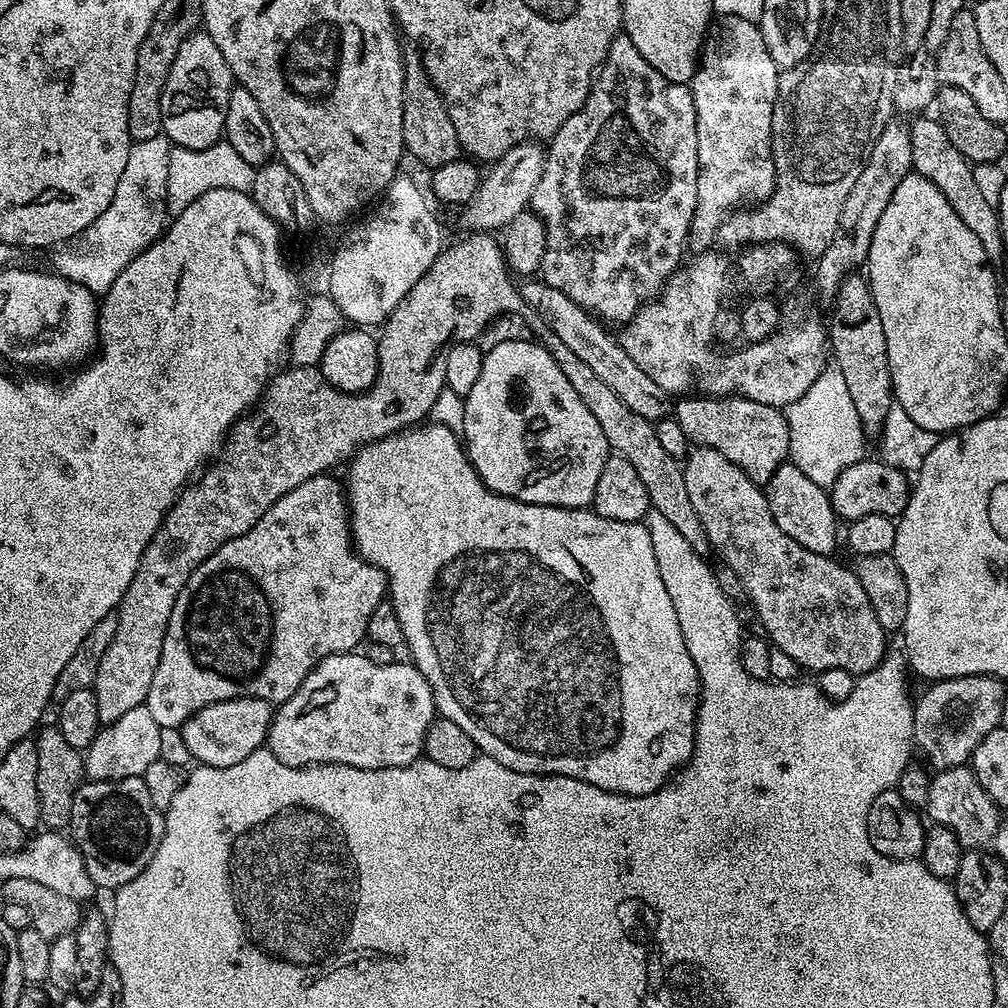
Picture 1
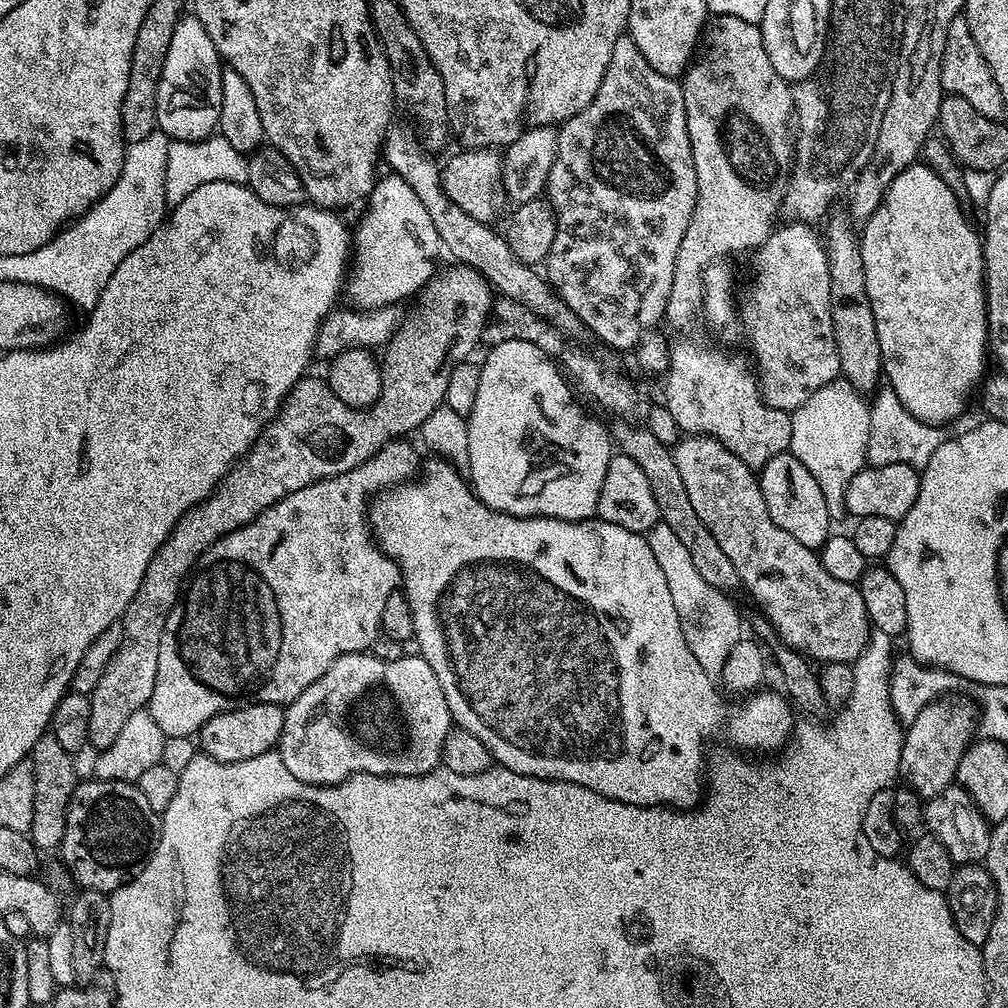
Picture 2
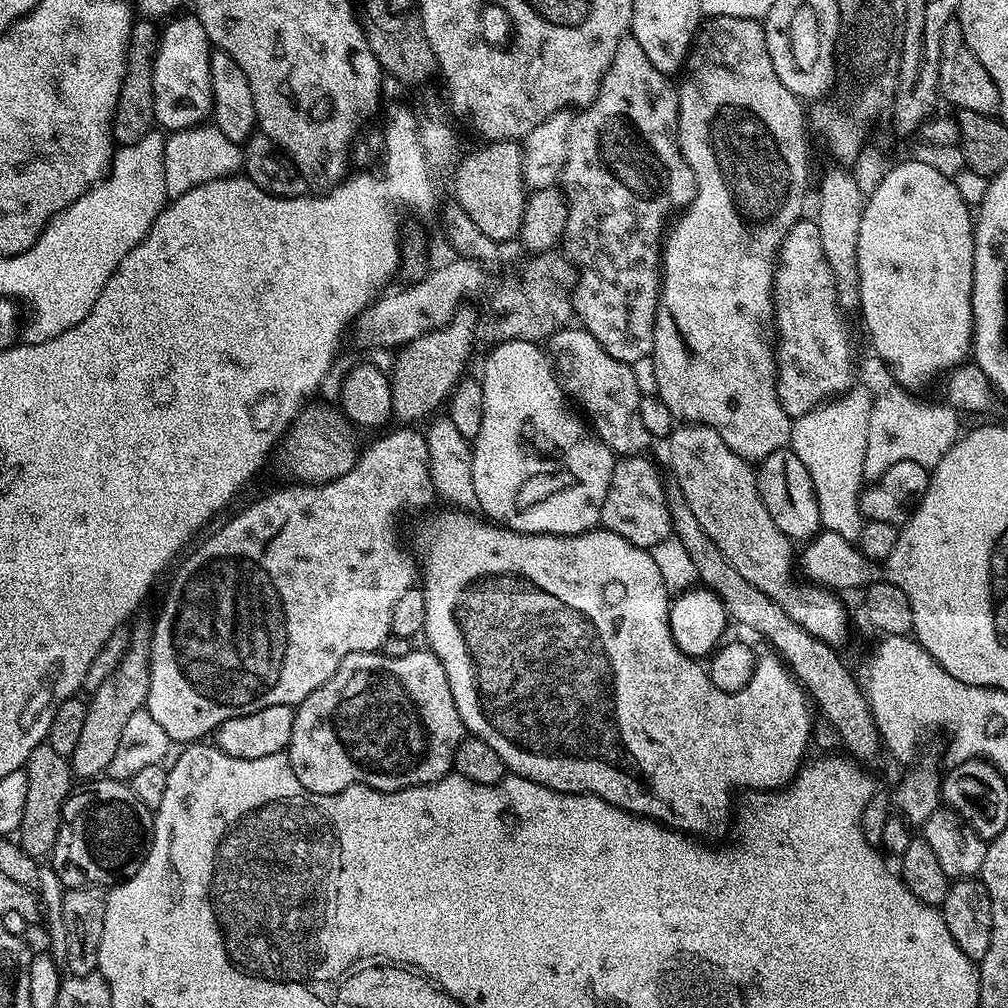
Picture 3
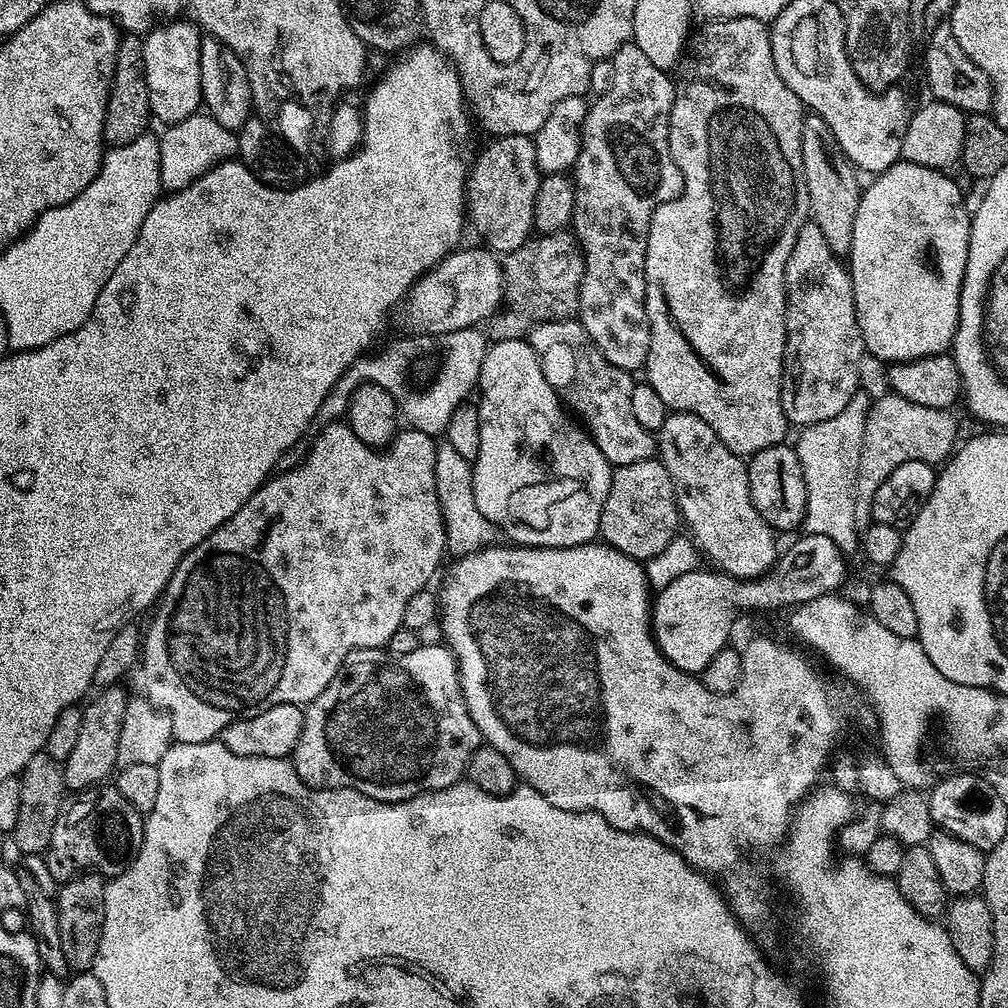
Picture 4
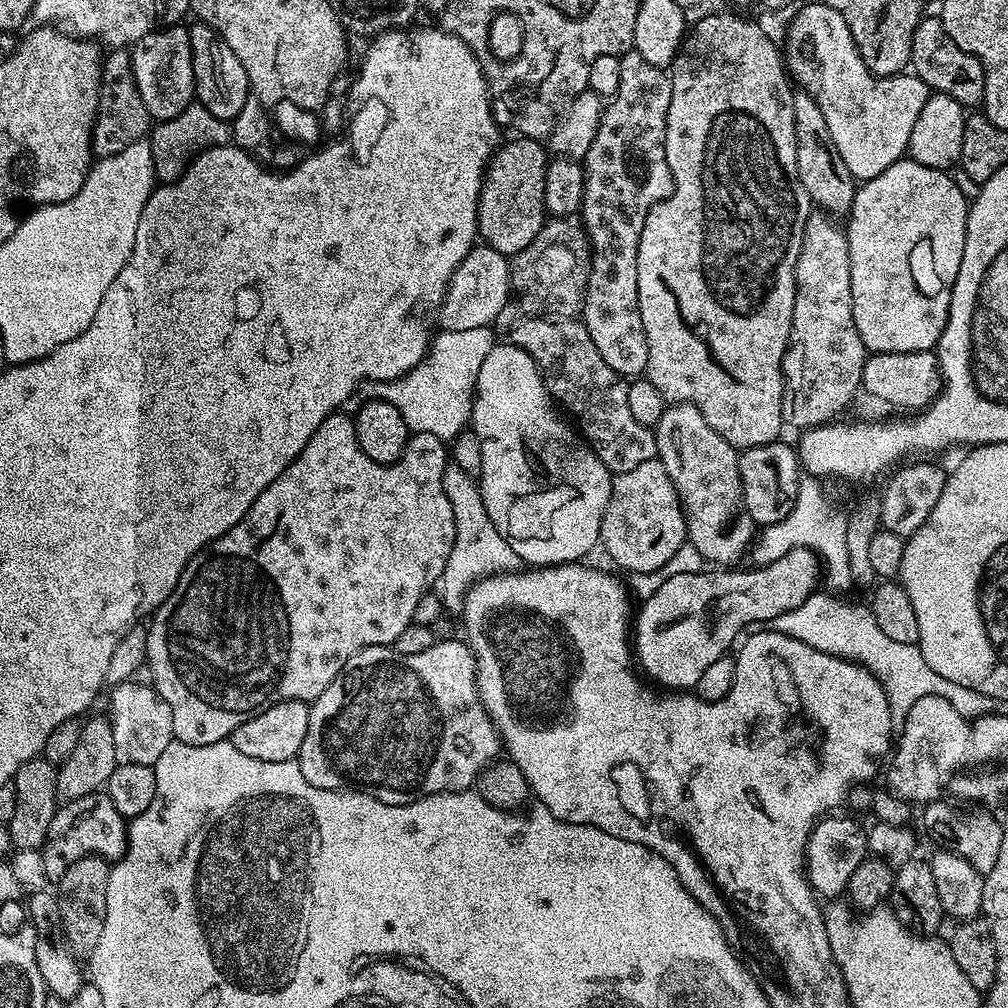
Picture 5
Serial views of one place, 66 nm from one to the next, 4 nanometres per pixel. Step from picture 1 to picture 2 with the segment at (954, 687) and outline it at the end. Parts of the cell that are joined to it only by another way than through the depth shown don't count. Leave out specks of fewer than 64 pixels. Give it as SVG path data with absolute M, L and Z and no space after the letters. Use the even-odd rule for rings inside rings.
M949 694L928 704L911 720L904 734L900 776L921 801L933 800L942 790L953 787L958 762L978 732L978 708L964 694Z

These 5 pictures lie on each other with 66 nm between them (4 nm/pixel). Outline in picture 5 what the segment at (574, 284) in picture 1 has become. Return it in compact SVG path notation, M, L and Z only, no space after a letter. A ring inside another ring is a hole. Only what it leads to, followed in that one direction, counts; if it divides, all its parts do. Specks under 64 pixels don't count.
M636 52L619 57L620 73L616 76L616 93L607 101L600 116L598 134L590 142L590 150L582 161L584 166L584 201L578 213L584 221L592 250L590 267L586 273L588 289L582 305L582 323L590 334L590 342L598 346L606 366L625 378L640 378L648 370L646 330L638 306L638 242L646 214L658 202L672 193L672 175L666 162L666 114L670 110L672 77L665 69L652 66Z

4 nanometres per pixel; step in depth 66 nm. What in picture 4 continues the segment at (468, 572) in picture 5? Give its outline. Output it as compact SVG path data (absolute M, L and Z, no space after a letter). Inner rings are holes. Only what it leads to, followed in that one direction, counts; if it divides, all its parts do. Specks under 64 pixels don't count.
M447 442L437 443L434 460L434 486L438 490L438 502L444 515L444 533L448 536L449 553L455 557L469 556L497 543L498 529L478 510L474 503L474 478L472 477L473 461L462 458L458 450Z

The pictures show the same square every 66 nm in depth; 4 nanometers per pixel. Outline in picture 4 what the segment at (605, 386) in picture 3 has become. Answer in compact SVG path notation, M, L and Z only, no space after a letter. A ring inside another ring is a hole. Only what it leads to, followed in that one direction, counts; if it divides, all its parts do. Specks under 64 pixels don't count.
M579 319L539 324L532 328L526 339L534 354L538 354L538 362L542 366L542 374L546 374L546 382L550 382L561 401L575 413L598 450L606 454L611 464L621 468L634 462L653 459L657 455L657 437L642 430L640 423L634 419L630 403L633 373L623 372L618 366L606 362L604 353L586 334Z

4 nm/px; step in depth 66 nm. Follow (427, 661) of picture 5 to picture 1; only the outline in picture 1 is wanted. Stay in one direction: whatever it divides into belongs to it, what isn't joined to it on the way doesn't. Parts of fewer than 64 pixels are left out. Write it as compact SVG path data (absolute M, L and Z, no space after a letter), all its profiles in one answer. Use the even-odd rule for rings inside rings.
M359 651L339 652L333 656L328 656L324 660L319 660L312 672L306 674L302 686L298 686L298 690L294 690L294 694L290 694L290 698L273 711L272 725L268 731L266 747L269 752L274 754L274 758L278 758L278 762L282 762L291 768L310 768L318 764L345 764L355 768L410 766L415 760L419 760L424 756L426 734L432 726L432 721L437 719L437 716L436 699L430 690L430 682L426 682L426 678L416 669L415 664L411 662L405 662L405 664L397 662L386 666L378 666L374 662L370 662L370 658L366 658Z

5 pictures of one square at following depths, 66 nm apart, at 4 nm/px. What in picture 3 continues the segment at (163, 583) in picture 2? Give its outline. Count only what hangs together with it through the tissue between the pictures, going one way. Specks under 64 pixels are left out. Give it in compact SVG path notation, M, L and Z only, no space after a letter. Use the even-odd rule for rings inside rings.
M461 306L452 316L452 321L444 328L422 334L414 338L408 344L403 345L395 353L396 361L390 367L390 379L392 381L392 415L400 422L420 422L423 416L428 415L448 398L457 380L461 377L464 362L472 352L472 339L478 336L478 312L472 306ZM309 403L300 409L296 421L288 427L278 445L281 466L292 475L293 481L301 484L325 484L346 474L355 466L358 455L357 429L344 417L343 412L316 403ZM140 620L131 625L128 634L128 649L122 654L122 662L98 690L87 697L86 726L82 726L82 735L78 738L78 746L74 746L74 754L70 758L73 773L77 777L96 778L107 773L114 753L118 751L118 742L122 739L122 729L130 719L130 714L141 711L148 703L148 687L150 686L150 646L152 645L152 624Z

